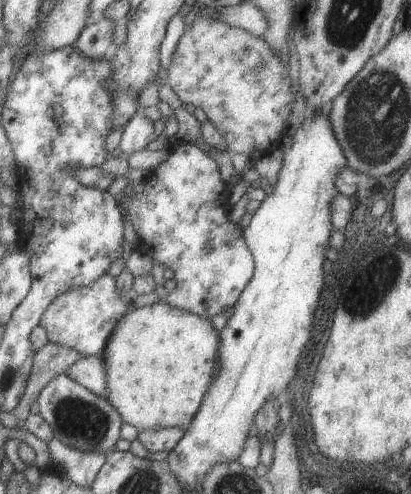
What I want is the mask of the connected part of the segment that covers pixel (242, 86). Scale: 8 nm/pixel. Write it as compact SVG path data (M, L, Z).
M198 12L191 26L186 26L167 70L167 83L181 103L201 108L224 136L230 153L248 155L254 162L282 145L290 133L287 128L293 112L295 91L291 91L289 65L264 36L255 36L243 28L231 26L215 15Z

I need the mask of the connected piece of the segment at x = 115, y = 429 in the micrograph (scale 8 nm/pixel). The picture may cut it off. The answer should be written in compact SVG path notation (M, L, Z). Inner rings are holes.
M67 373L56 376L41 392L39 413L53 428L55 439L83 452L115 452L115 444L121 440L119 432L125 424L123 416L113 404L97 392L91 392Z

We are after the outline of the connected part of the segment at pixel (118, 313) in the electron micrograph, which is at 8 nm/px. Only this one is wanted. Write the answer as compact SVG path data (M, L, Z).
M107 272L91 286L73 288L52 302L40 325L47 330L50 342L69 346L85 358L89 358L89 356L103 358L107 344L115 332L115 326L125 314L129 314L135 309L136 290L133 289L128 293L119 292L117 280L118 278Z

